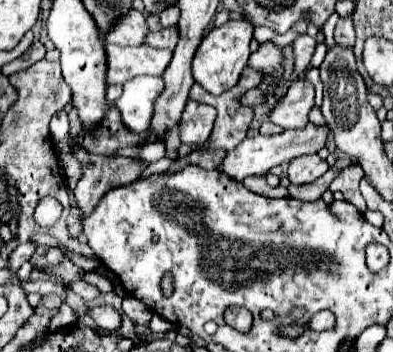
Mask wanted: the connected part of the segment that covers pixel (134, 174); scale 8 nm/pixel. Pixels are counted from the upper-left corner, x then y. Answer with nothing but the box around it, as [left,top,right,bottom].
[69,109,147,219]

